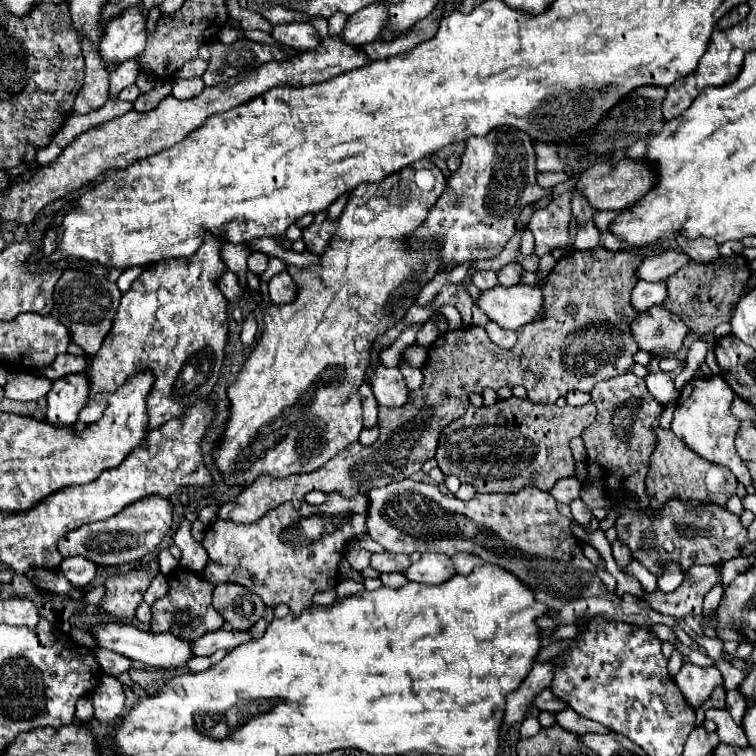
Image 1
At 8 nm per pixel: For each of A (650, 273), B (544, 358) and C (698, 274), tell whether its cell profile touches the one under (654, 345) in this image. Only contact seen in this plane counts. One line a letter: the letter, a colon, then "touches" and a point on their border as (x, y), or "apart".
A: apart
B: touches (632, 334)
C: touches (675, 315)

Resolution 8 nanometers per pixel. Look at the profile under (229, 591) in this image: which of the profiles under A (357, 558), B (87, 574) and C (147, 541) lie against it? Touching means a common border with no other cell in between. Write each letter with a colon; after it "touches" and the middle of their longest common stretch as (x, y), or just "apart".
A: apart
B: apart
C: apart

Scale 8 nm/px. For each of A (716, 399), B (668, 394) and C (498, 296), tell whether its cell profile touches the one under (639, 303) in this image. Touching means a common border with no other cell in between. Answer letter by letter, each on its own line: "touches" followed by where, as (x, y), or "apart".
A: apart
B: apart
C: apart

